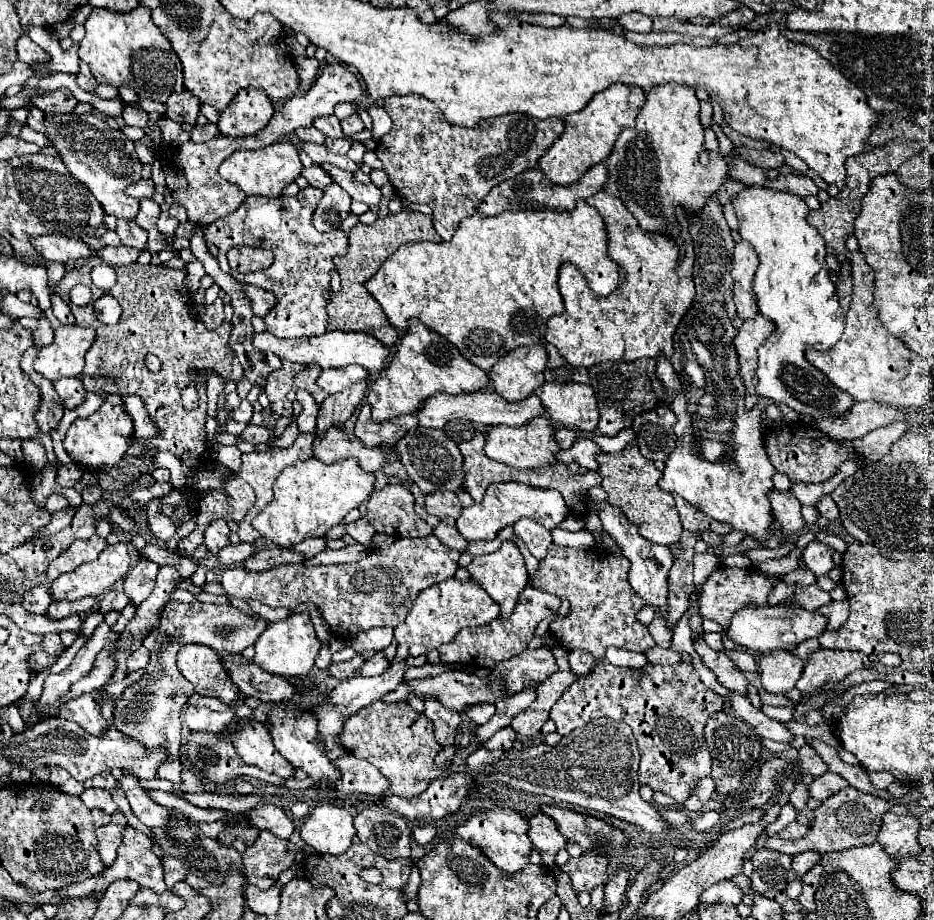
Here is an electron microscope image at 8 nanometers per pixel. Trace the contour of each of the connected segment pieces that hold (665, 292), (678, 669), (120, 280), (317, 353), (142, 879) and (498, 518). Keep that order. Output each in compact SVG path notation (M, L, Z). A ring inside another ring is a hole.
M599 192L593 196L593 204L599 214L605 218L605 228L609 236L607 254L613 262L619 264L619 286L611 296L595 296L593 290L587 286L587 280L581 276L581 272L571 266L569 262L561 264L559 268L559 288L565 302L565 314L553 316L547 322L545 340L553 344L559 354L575 368L589 368L593 364L613 360L613 362L631 362L643 356L659 356L661 352L669 358L673 354L673 334L685 312L691 308L691 302L695 300L695 284L693 284L693 268L695 254L693 240L689 232L689 224L685 222L685 212L677 210L677 222L679 222L679 238L671 238L667 234L653 234L639 228L627 206L613 194ZM685 246L685 258L679 260L679 250Z
M599 662L587 678L563 692L551 708L551 720L557 724L559 736L567 736L573 728L599 716L625 722L633 730L641 754L639 782L685 804L697 780L711 774L711 756L703 728L711 714L723 710L723 704L725 698L699 680L693 664L657 666L647 662L643 668L619 668Z
M91 256L83 262L81 268L73 268L67 272L61 282L55 286L55 294L61 296L73 316L75 324L79 326L91 326L97 332L93 348L85 354L85 368L81 374L83 386L87 392L93 392L103 398L103 394L117 394L117 396L139 396L143 398L143 404L147 406L149 418L159 428L159 434L149 438L147 442L141 442L131 434L131 446L127 448L129 458L151 458L151 452L171 452L177 458L181 458L185 452L193 452L201 468L209 466L211 460L205 456L209 452L207 446L207 432L205 432L205 410L207 410L207 380L205 372L213 370L217 376L221 376L225 382L239 382L243 378L243 368L239 366L239 360L235 358L231 346L229 346L229 334L233 330L231 322L223 322L217 330L207 330L203 322L199 320L199 314L195 306L191 306L193 294L185 286L187 270L175 270L175 268L163 268L163 266L141 266L141 264L129 264L115 268L117 280L115 286L109 290L101 290L91 282L91 270L95 268L99 258ZM77 284L85 284L93 290L93 300L109 294L119 300L123 308L123 316L117 324L109 326L103 322L97 322L93 312L93 302L87 306L75 306L69 300L69 290ZM155 354L161 360L161 370L155 374L145 366L145 356ZM191 372L199 374L199 408L187 412L181 406L181 390L189 386L191 382L197 382L191 378Z
M341 330L325 332L321 336L311 336L311 338L293 338L293 340L279 340L277 336L263 332L263 334L255 334L253 346L263 352L275 352L283 360L291 360L291 362L299 362L299 364L317 364L317 366L321 366L321 370L345 368L345 366L357 364L357 366L363 366L369 374L381 372L391 354L391 350L387 350L385 346L379 346L379 342L375 342L375 338L371 338L367 334L341 332Z
M127 824L127 828L123 830L123 844L119 846L119 854L117 854L117 860L113 862L111 868L107 868L103 874L99 876L93 876L93 878L87 878L83 882L77 882L77 884L69 884L69 886L61 886L57 888L57 894L59 898L73 898L73 896L85 896L85 894L91 894L91 892L99 892L99 890L105 890L111 882L115 880L135 880L139 882L141 886L145 888L151 888L155 892L165 892L167 886L163 882L163 866L161 866L161 860L151 852L151 838L139 830L135 830L131 824Z
M503 482L503 484L491 484L487 488L487 494L481 502L463 508L463 514L457 518L457 528L465 540L493 540L499 530L513 526L519 518L531 518L545 526L547 530L557 528L567 516L571 514L569 506L565 504L563 496L557 490L543 490L533 488L521 482Z

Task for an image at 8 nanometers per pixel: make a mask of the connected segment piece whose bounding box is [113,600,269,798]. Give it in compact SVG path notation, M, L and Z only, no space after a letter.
M171 600L161 612L161 624L157 630L143 638L143 646L151 652L145 674L139 682L125 688L123 696L117 700L113 710L113 726L127 734L129 738L141 742L145 748L165 748L167 760L157 768L155 778L169 780L173 784L173 794L185 798L181 792L181 710L193 694L191 682L187 682L177 668L177 652L185 644L207 644L217 652L241 654L247 646L253 646L259 634L269 626L259 614L245 614L233 604L201 604L201 602L175 602Z

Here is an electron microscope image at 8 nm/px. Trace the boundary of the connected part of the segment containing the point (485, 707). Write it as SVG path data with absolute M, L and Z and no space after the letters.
M473 704L465 710L465 716L475 724L485 724L493 716L493 712L495 712L493 704Z

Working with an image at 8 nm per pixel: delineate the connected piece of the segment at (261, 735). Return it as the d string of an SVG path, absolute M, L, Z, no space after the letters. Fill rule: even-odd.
M241 720L235 730L229 730L229 738L247 764L259 766L261 770L273 772L281 778L293 776L295 768L275 750L275 744L263 724L247 724L245 720Z

